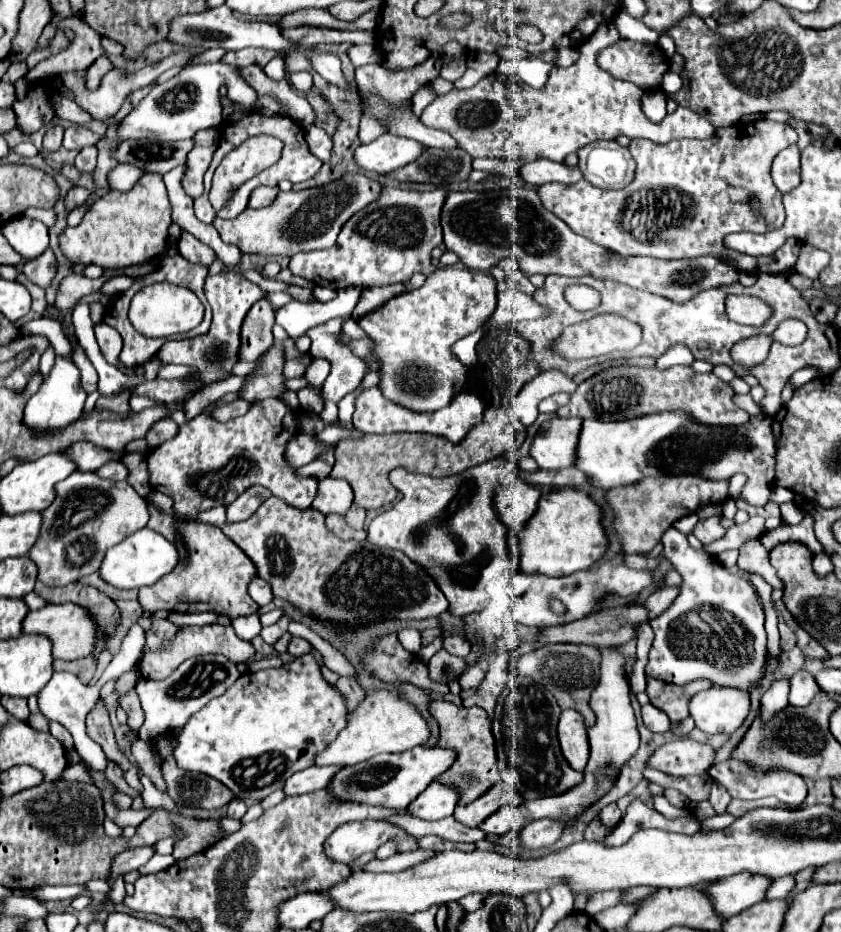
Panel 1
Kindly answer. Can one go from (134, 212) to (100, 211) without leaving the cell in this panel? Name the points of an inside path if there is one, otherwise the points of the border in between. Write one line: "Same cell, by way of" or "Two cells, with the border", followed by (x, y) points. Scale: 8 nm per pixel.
Same cell, by way of (117, 208)

